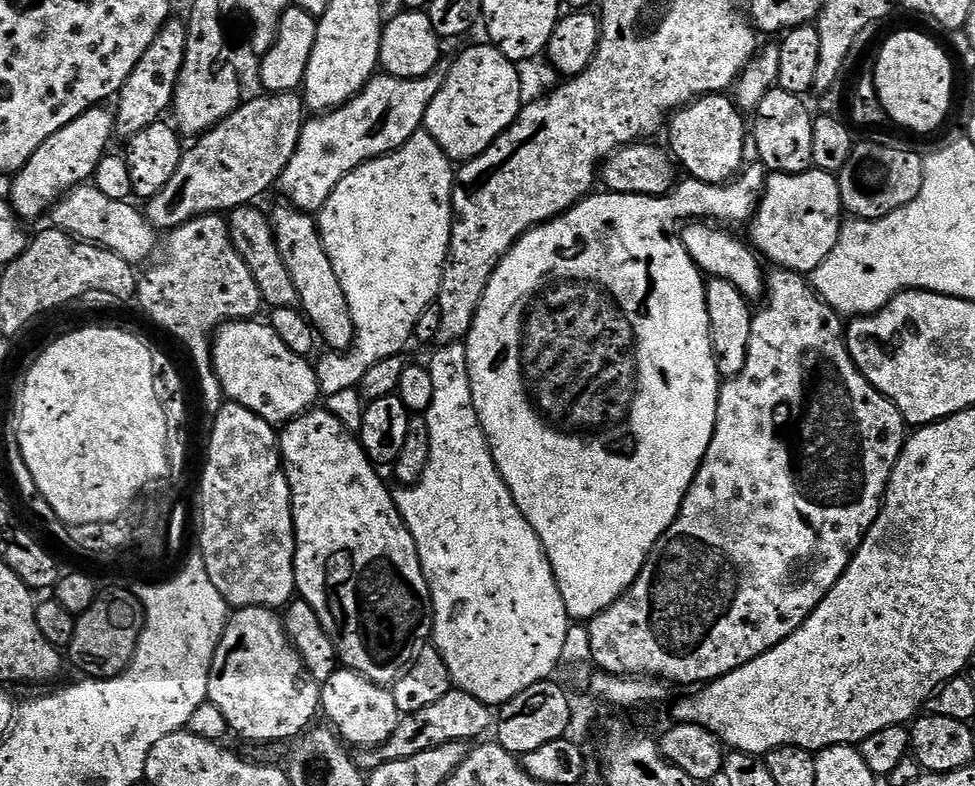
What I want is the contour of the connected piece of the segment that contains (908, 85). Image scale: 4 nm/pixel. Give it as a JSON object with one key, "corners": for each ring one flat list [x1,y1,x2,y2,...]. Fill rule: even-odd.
{"corners":[[896,32,880,48,874,73,878,98,886,106,886,114,897,129,909,128,912,132,932,132,944,124,952,108,952,60,940,49,936,40,924,32]]}

